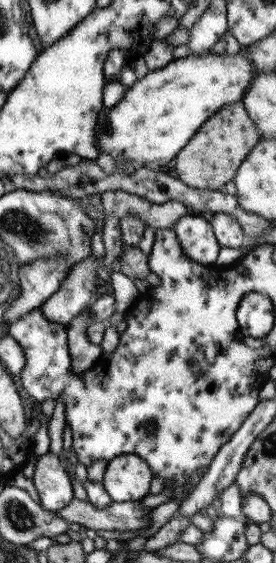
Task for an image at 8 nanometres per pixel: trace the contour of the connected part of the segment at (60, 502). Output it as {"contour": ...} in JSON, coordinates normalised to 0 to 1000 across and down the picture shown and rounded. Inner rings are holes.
{"contour":[[[163,805],[127,819],[112,853],[149,901],[174,909],[207,909],[264,885],[246,840],[207,810]]]}

